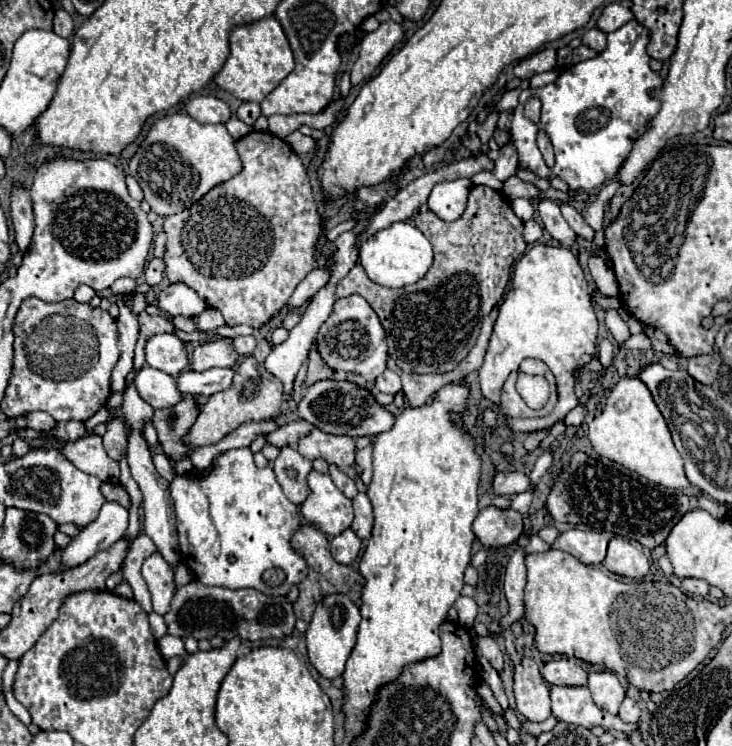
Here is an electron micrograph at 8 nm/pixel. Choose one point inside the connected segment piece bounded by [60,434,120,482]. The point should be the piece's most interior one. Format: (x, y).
(85, 454)

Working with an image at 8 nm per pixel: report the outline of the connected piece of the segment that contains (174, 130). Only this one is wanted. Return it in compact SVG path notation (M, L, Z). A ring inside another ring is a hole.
M168 114L158 118L148 136L130 158L130 174L144 190L144 200L158 216L172 216L198 202L216 184L240 172L240 156L224 124L200 124L188 114Z

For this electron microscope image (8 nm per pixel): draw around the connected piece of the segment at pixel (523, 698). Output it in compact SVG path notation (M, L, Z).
M524 658L514 668L514 698L516 710L530 722L544 722L552 714L550 690L532 658Z

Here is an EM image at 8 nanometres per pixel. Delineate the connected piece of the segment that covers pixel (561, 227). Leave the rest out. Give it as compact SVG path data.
M540 200L536 210L538 210L546 230L552 234L552 238L556 238L564 246L572 246L576 234L572 232L572 228L568 228L568 222L562 218L558 204L552 200Z

